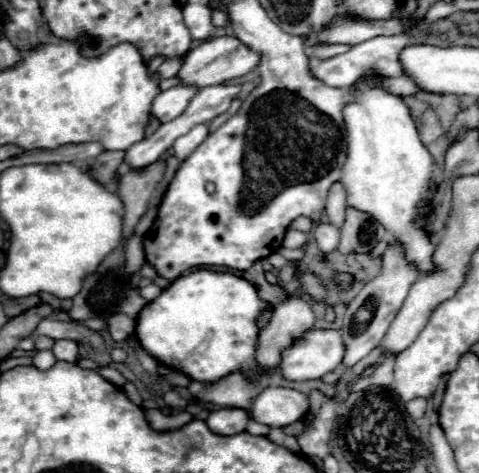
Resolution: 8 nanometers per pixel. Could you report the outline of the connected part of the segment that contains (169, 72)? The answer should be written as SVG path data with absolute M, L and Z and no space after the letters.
M174 57L174 59L168 59L168 61L164 61L162 63L162 67L158 69L158 73L160 73L160 77L174 77L178 71L180 71L180 67L182 67L182 57Z

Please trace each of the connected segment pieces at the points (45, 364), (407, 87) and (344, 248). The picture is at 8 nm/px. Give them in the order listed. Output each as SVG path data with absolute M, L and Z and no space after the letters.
M38 351L32 361L34 361L34 367L44 371L44 369L50 369L56 363L56 357L50 351Z
M402 75L402 77L396 77L396 79L390 79L390 77L380 77L378 79L384 87L388 87L388 91L392 91L394 95L416 95L420 91L420 87L416 85L416 81L410 77L410 75Z
M348 207L346 221L340 229L338 251L344 255L368 253L382 241L384 233L386 233L386 229L376 219L372 219L368 213Z

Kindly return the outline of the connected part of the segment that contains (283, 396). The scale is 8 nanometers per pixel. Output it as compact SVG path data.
M264 387L250 405L250 415L254 421L268 427L284 427L296 423L308 413L308 397L296 389L288 387Z

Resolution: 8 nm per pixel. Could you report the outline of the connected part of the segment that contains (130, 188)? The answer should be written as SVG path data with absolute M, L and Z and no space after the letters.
M160 159L160 161L146 165L144 169L130 169L122 177L122 183L118 185L116 191L126 207L124 237L128 237L134 231L134 225L144 215L148 201L154 197L154 191L158 187L158 183L162 181L164 169L166 169L166 163Z

